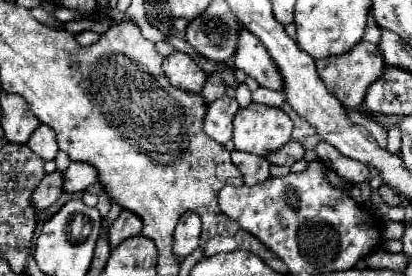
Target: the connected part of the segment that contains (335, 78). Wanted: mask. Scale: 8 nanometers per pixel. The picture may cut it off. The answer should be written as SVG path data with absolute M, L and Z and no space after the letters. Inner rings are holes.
M359 41L349 53L343 53L341 57L325 57L317 61L317 73L321 77L321 81L325 83L325 87L329 89L329 93L333 93L343 107L347 109L355 109L363 103L365 91L367 87L381 77L383 73L383 55L377 49L377 45L367 43L367 41Z

